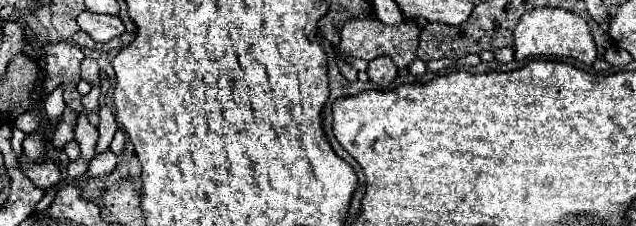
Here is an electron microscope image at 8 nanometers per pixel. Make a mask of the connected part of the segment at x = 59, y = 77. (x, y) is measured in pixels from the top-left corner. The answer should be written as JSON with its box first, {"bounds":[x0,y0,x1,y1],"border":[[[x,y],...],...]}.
{"bounds":[39,41,83,113],"border":[[[71,41],[59,43],[45,43],[39,49],[39,57],[45,61],[45,81],[43,81],[43,95],[49,95],[53,89],[63,85],[63,99],[65,105],[71,107],[75,113],[83,109],[81,95],[77,91],[77,83],[81,81],[79,65],[83,61],[83,51],[75,47]]]}

